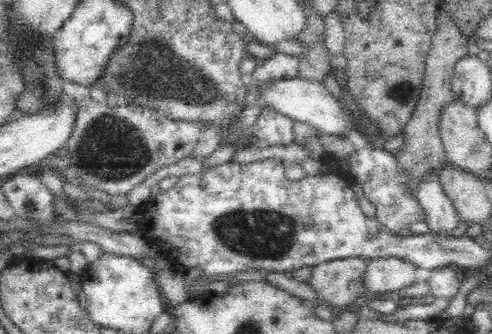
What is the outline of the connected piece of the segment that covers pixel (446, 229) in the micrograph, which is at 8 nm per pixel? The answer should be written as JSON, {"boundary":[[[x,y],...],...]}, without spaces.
{"boundary":[[[437,173],[426,176],[424,181],[418,183],[416,198],[422,207],[430,233],[439,237],[453,237],[452,229],[456,229],[462,220],[441,187]]]}

